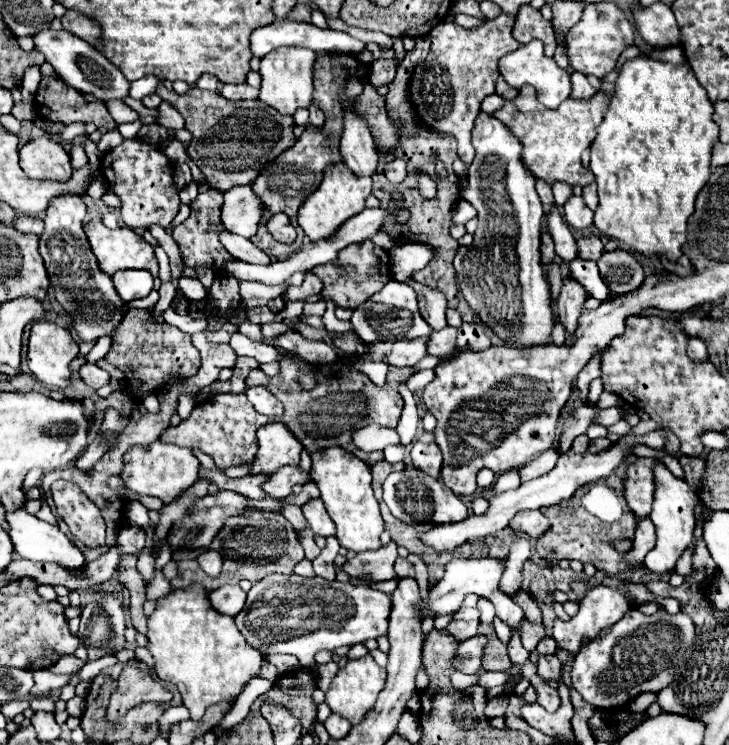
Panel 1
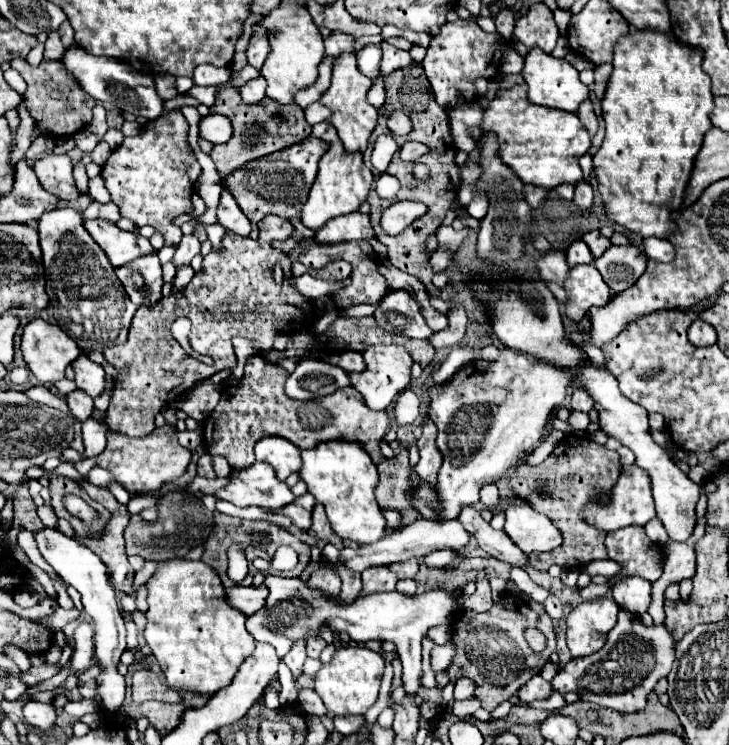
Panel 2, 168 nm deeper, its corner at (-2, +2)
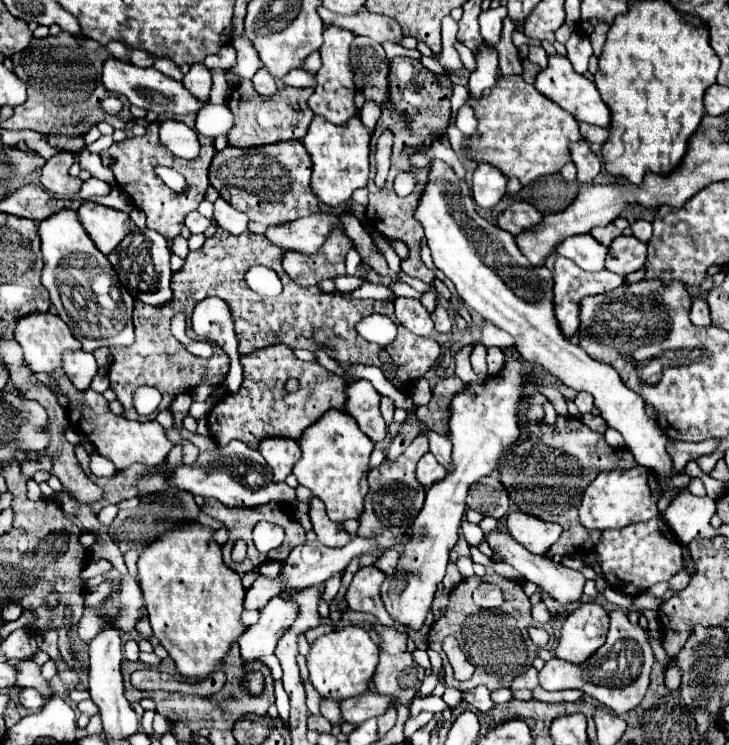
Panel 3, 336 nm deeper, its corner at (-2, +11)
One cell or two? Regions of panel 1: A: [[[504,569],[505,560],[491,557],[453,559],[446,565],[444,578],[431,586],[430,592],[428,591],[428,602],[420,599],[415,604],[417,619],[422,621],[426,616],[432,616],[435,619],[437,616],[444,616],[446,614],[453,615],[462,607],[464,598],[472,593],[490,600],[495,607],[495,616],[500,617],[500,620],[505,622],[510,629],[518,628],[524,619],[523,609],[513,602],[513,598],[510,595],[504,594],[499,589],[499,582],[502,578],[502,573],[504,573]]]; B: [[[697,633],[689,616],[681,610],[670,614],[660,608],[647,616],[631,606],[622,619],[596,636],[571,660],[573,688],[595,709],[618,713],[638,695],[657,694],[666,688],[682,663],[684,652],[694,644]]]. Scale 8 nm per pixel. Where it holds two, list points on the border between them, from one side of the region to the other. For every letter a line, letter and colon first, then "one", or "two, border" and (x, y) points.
A: one
B: one

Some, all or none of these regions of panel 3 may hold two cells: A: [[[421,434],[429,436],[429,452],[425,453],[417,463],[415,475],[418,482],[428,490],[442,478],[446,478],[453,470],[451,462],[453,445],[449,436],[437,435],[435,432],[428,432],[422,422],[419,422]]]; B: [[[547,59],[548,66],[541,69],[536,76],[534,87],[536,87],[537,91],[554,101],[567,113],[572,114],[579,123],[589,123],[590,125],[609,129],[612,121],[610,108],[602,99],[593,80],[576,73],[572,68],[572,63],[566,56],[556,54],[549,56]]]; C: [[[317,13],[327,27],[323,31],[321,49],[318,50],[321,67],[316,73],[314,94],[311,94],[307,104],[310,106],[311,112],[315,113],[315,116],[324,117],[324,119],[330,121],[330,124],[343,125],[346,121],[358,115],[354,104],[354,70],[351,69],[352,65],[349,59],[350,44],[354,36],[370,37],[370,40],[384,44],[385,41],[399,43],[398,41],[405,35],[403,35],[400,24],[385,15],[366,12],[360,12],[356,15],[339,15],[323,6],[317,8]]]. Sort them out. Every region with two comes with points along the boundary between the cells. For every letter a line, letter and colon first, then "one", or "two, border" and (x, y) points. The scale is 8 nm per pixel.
A: two, border (428, 452), (438, 462), (447, 473)
B: one
C: two, border (327, 25), (330, 23), (336, 24), (346, 28), (355, 35)

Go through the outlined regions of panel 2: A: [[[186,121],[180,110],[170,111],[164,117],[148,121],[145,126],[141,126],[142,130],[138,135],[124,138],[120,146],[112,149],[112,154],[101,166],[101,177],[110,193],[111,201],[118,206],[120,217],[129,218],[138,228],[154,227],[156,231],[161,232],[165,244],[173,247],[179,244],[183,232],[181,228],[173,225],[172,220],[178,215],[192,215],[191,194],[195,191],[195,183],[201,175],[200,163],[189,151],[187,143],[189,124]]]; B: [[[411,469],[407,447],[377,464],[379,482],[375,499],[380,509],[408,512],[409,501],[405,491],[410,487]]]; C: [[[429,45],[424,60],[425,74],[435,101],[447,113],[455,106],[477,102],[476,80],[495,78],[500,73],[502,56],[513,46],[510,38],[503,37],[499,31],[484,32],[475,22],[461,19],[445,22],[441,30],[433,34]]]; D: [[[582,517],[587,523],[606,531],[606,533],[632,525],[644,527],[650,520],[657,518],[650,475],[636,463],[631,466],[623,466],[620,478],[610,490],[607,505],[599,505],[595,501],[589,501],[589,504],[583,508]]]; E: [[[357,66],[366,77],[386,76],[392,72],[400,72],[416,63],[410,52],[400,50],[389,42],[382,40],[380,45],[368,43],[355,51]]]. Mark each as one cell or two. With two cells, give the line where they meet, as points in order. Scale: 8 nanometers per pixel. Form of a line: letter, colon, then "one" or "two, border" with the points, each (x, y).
A: one
B: one
C: one
D: one
E: two, border (379, 45), (381, 49), (380, 73)

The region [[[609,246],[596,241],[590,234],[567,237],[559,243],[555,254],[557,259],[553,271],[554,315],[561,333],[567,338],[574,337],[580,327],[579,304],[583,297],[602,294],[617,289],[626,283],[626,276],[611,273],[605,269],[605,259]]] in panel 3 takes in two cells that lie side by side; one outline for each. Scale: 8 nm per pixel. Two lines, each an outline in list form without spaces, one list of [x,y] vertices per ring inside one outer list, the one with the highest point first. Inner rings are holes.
[[[590,234],[567,237],[559,243],[555,254],[570,259],[575,265],[588,272],[605,269],[605,259],[609,246],[596,241]]]
[[[557,256],[553,273],[554,315],[558,321],[561,333],[567,338],[574,337],[580,327],[579,304],[583,297],[593,294],[602,294],[617,289],[619,285],[626,283],[626,276],[611,273],[607,269],[598,272],[588,272],[575,265],[570,259]]]

